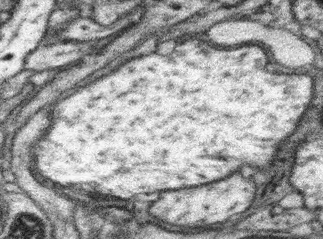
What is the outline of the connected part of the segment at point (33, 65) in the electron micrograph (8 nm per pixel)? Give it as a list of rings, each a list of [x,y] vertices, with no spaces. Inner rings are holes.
[[[56,41],[49,45],[39,45],[26,57],[25,69],[38,72],[78,63],[85,56],[94,53],[92,46],[95,42],[89,41],[84,46],[74,41]]]

